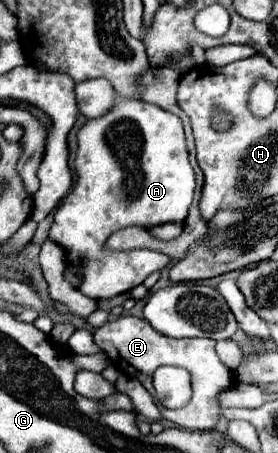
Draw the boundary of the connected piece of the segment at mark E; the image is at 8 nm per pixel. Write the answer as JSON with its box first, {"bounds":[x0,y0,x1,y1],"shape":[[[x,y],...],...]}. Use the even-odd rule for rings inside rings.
{"bounds":[94,317,234,431],"shape":[[[118,317],[114,321],[108,321],[108,325],[102,325],[100,329],[94,331],[94,343],[108,355],[112,365],[128,377],[136,377],[142,381],[142,385],[148,389],[148,393],[156,399],[156,391],[152,387],[152,373],[162,367],[162,365],[176,365],[184,367],[192,373],[194,379],[194,395],[192,401],[182,407],[182,409],[166,409],[160,405],[162,415],[172,421],[178,427],[184,429],[198,429],[198,431],[208,431],[214,429],[216,421],[222,415],[222,409],[218,405],[218,395],[224,389],[230,389],[234,385],[234,375],[232,371],[218,359],[214,351],[214,341],[212,339],[172,339],[164,337],[156,331],[152,331],[150,323],[138,317]]]}

